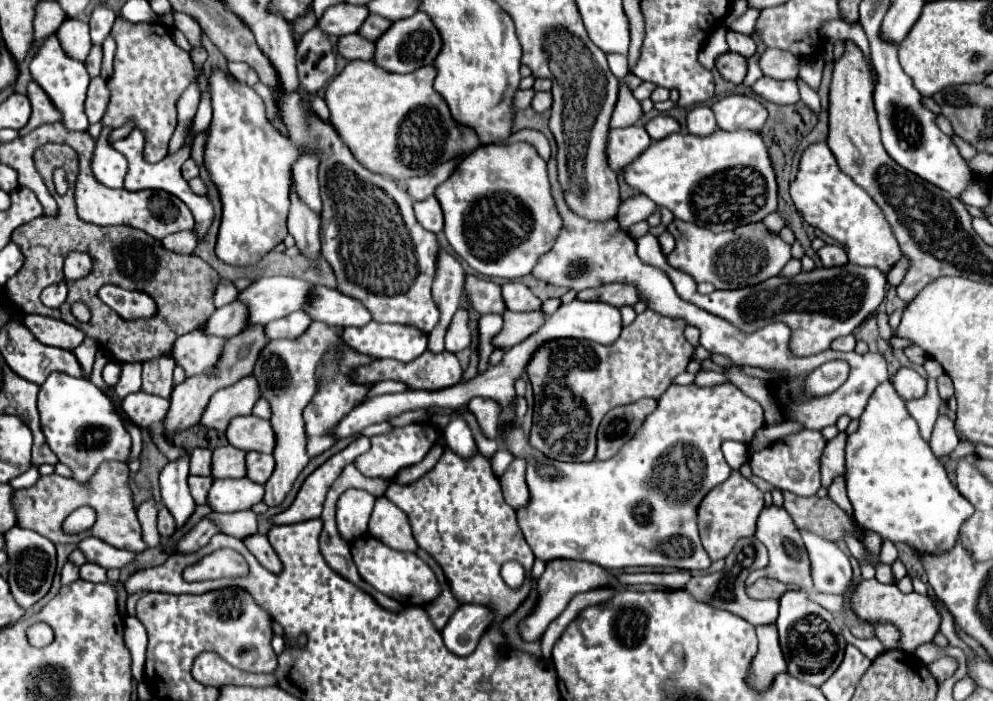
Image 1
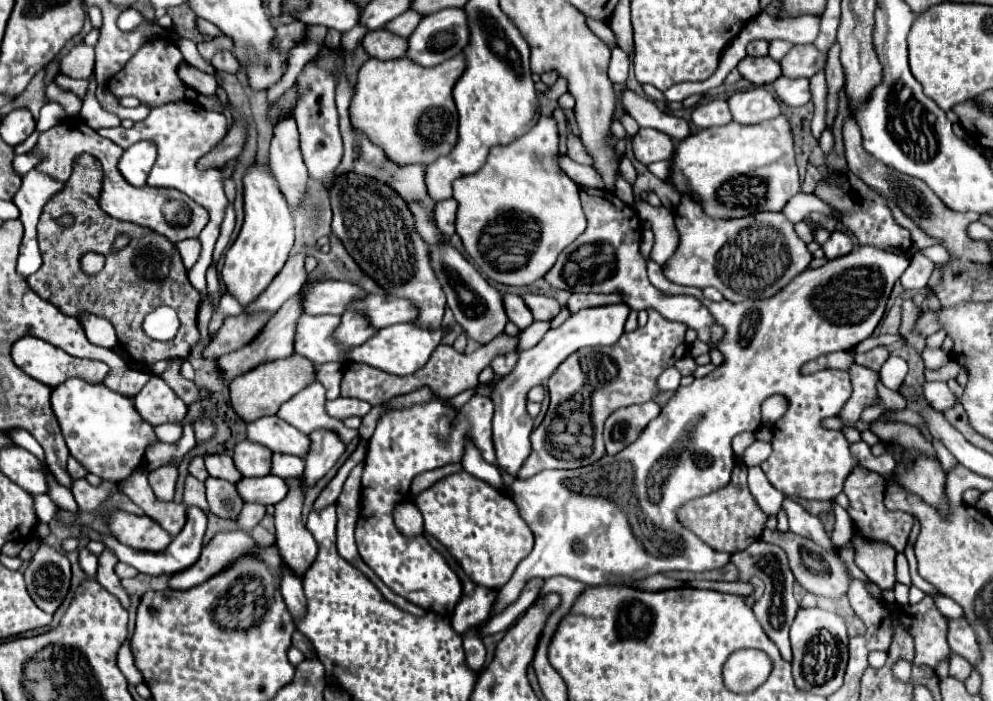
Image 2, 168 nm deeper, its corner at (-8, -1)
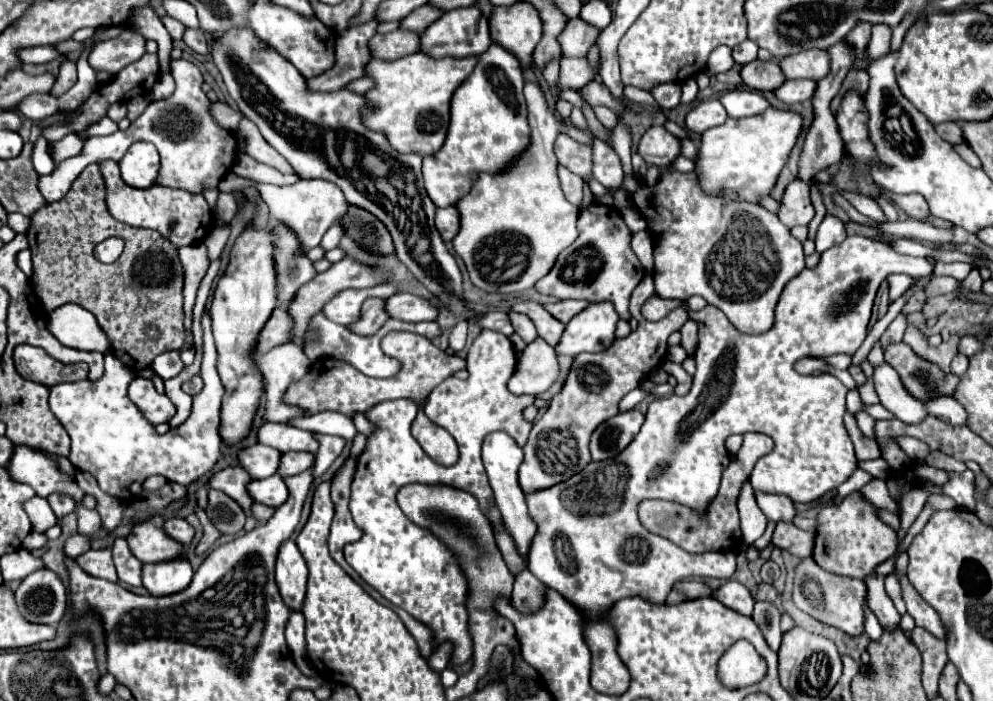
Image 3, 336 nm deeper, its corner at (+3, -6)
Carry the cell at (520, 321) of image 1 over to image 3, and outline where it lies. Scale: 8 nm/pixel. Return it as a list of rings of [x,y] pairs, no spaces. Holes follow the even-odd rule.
[[[389,332],[383,338],[383,350],[387,356],[397,358],[401,362],[401,370],[395,376],[383,380],[369,378],[343,360],[321,358],[311,366],[311,370],[299,382],[289,384],[287,394],[283,394],[283,402],[301,408],[305,414],[319,414],[331,410],[331,412],[345,414],[347,418],[353,418],[359,412],[365,414],[375,404],[381,404],[385,400],[397,400],[397,398],[409,398],[421,406],[435,386],[439,386],[453,372],[465,368],[463,358],[447,356],[443,350],[433,346],[427,338],[411,332]]]

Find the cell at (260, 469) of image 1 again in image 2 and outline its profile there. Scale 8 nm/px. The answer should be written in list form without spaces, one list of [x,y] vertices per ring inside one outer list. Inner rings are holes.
[[[274,453],[272,455],[272,475],[276,477],[296,477],[304,473],[304,459],[302,457],[294,457],[294,455],[282,455],[282,453]]]

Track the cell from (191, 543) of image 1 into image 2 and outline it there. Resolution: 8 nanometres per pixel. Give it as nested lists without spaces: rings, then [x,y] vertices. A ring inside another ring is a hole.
[[[244,503],[242,511],[240,511],[238,519],[236,519],[236,525],[238,525],[238,529],[242,529],[242,531],[250,531],[254,525],[258,525],[258,523],[262,521],[264,513],[266,513],[266,509],[264,509],[262,505]]]

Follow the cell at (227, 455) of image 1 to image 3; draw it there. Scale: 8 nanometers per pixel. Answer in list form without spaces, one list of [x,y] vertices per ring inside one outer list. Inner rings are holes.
[[[255,444],[247,450],[239,452],[239,460],[241,466],[255,478],[269,478],[277,472],[279,468],[279,460],[281,460],[281,452],[277,448],[265,446],[265,444]]]

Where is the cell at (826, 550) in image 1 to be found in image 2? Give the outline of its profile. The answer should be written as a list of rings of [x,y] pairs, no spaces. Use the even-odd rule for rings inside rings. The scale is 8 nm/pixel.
[[[784,499],[784,509],[788,513],[788,521],[790,521],[790,531],[802,535],[802,537],[808,537],[812,539],[814,543],[822,545],[826,551],[834,551],[836,545],[832,543],[830,535],[826,533],[822,521],[814,515],[810,515],[804,507],[800,507],[798,503],[794,501],[788,501]]]

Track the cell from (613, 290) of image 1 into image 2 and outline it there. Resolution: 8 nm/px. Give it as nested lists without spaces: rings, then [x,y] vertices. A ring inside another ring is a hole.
[[[618,293],[612,295],[572,295],[568,299],[568,309],[572,313],[576,313],[582,307],[598,307],[598,305],[610,305],[610,303],[622,303],[622,297],[618,297]]]

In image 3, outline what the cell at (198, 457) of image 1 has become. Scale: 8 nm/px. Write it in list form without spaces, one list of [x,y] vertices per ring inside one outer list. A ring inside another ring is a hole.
[[[235,466],[235,468],[225,468],[221,472],[215,472],[209,480],[209,486],[215,488],[215,490],[221,490],[225,492],[227,496],[231,496],[247,514],[247,522],[245,522],[245,530],[253,530],[257,526],[253,514],[251,514],[251,506],[253,506],[253,498],[251,494],[247,492],[247,484],[251,482],[253,478],[247,474],[247,470],[243,470],[241,466]]]

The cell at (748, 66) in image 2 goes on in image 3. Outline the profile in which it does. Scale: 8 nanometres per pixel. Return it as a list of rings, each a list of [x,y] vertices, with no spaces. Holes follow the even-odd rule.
[[[753,60],[751,64],[743,66],[741,76],[749,88],[759,90],[759,92],[765,92],[765,90],[773,92],[785,82],[785,74],[781,72],[779,64],[773,60],[769,60],[769,62]]]

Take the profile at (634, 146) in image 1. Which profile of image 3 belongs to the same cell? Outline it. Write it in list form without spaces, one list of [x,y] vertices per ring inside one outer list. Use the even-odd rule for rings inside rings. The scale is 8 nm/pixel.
[[[651,126],[643,134],[637,150],[645,162],[665,168],[673,164],[675,158],[681,154],[681,140],[671,132],[667,132],[665,126]]]

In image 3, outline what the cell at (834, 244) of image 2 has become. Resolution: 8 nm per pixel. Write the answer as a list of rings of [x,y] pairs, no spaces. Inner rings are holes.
[[[825,214],[823,222],[819,224],[819,230],[817,230],[817,240],[815,240],[817,252],[823,252],[823,250],[831,248],[833,244],[843,242],[846,237],[845,222],[839,220],[837,216]]]

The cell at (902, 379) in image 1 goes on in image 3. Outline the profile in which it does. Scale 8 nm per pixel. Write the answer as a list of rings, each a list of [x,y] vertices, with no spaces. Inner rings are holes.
[[[933,398],[925,406],[931,416],[937,416],[951,426],[967,426],[967,410],[955,398]]]

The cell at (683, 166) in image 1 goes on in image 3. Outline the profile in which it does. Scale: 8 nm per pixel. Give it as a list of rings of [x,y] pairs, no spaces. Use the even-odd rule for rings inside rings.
[[[769,106],[763,114],[737,120],[729,118],[725,124],[709,128],[701,138],[699,158],[695,164],[703,190],[711,190],[727,198],[747,198],[747,202],[757,204],[759,198],[769,196],[775,186],[775,180],[799,138],[801,126],[801,114]]]

